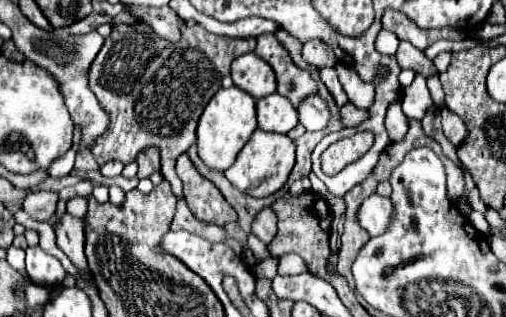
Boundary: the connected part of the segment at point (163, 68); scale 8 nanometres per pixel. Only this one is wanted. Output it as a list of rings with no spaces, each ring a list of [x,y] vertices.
[[[113,25],[111,35],[105,39],[103,49],[95,57],[89,69],[89,85],[97,95],[101,107],[111,115],[111,127],[101,141],[91,149],[97,163],[119,159],[131,163],[147,147],[159,149],[161,175],[171,183],[177,195],[177,211],[171,223],[171,231],[189,231],[211,243],[225,243],[227,233],[219,225],[197,221],[187,209],[181,179],[175,173],[175,161],[191,145],[195,145],[197,121],[221,87],[221,79],[229,75],[233,59],[255,49],[255,39],[233,39],[227,35],[215,35],[201,25],[181,25],[181,39],[171,43],[159,37],[149,25]]]

